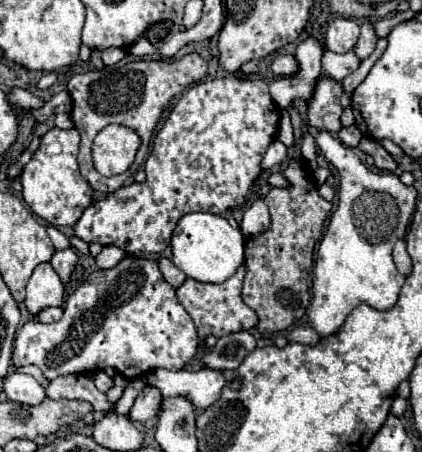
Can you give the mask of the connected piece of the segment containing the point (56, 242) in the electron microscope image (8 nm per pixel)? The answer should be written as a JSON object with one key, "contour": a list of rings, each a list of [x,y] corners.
{"contour":[[[47,226],[47,234],[49,234],[49,238],[53,240],[53,246],[55,246],[57,250],[63,250],[63,248],[67,248],[67,246],[69,246],[67,236],[65,236],[65,234],[61,234],[55,226]]]}

